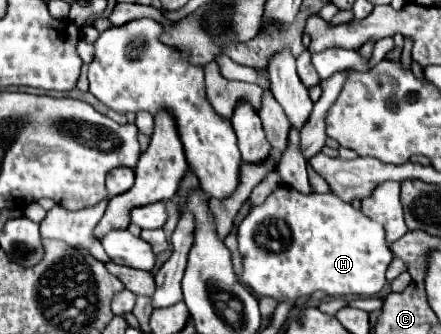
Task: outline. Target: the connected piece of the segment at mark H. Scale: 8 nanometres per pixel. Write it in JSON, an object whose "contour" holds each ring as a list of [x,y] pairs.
{"contour":[[[278,186],[268,198],[264,204],[260,206],[254,206],[250,210],[250,214],[246,214],[246,218],[242,220],[240,228],[238,228],[238,250],[242,254],[242,260],[244,260],[244,274],[242,274],[242,280],[248,282],[252,286],[252,290],[258,294],[258,296],[270,296],[278,302],[294,302],[298,298],[304,298],[312,292],[326,292],[328,296],[374,296],[382,290],[382,286],[386,284],[386,268],[388,264],[392,262],[392,252],[390,252],[390,246],[386,242],[386,232],[382,230],[382,226],[378,226],[378,222],[366,218],[360,210],[352,208],[348,202],[342,202],[338,196],[334,194],[318,194],[318,192],[312,192],[312,194],[302,194],[298,190],[294,190],[292,186]]]}

